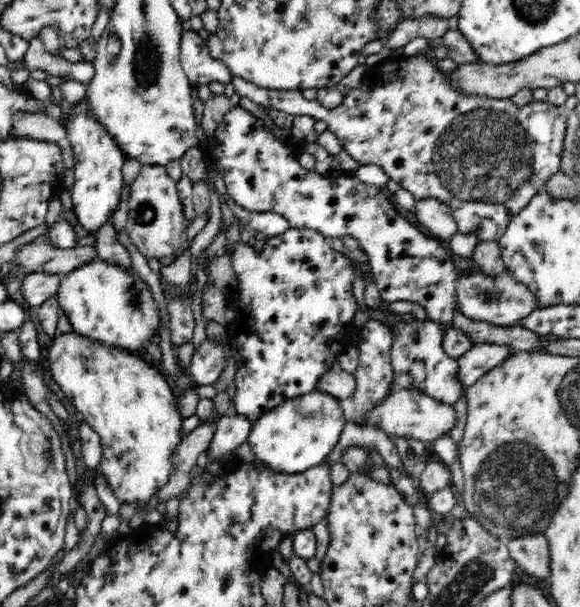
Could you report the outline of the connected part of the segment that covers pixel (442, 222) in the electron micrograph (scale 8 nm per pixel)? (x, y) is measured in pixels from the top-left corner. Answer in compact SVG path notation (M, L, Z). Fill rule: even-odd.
M434 198L416 201L416 219L424 229L430 231L430 237L438 241L450 242L451 238L459 233L457 222L448 205Z

